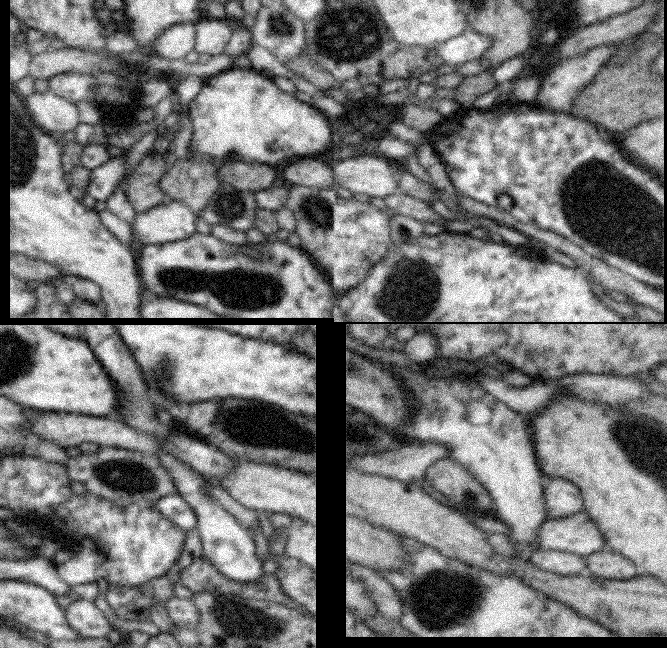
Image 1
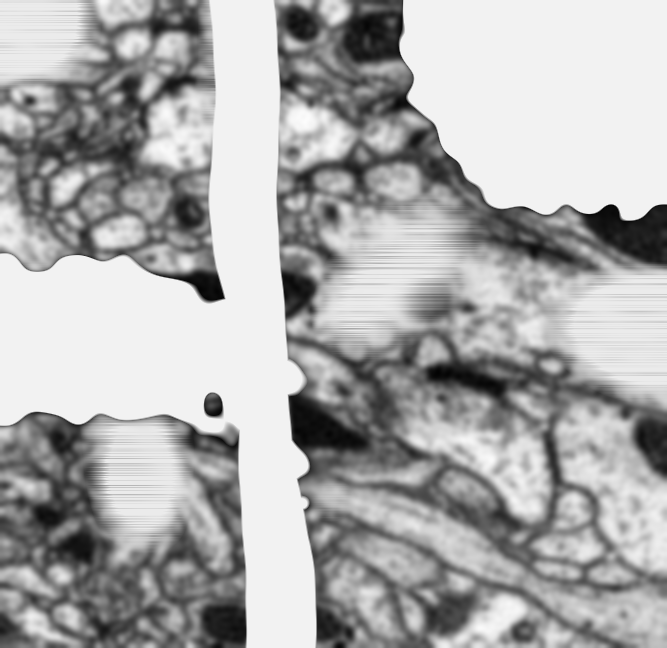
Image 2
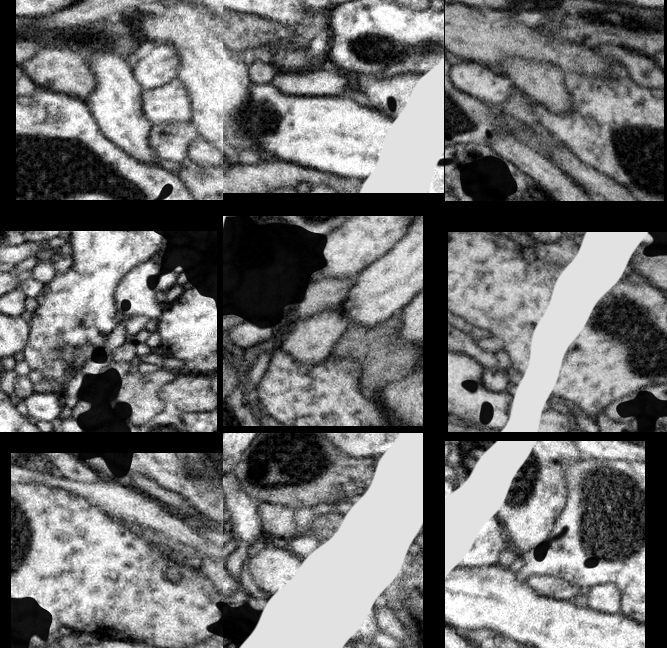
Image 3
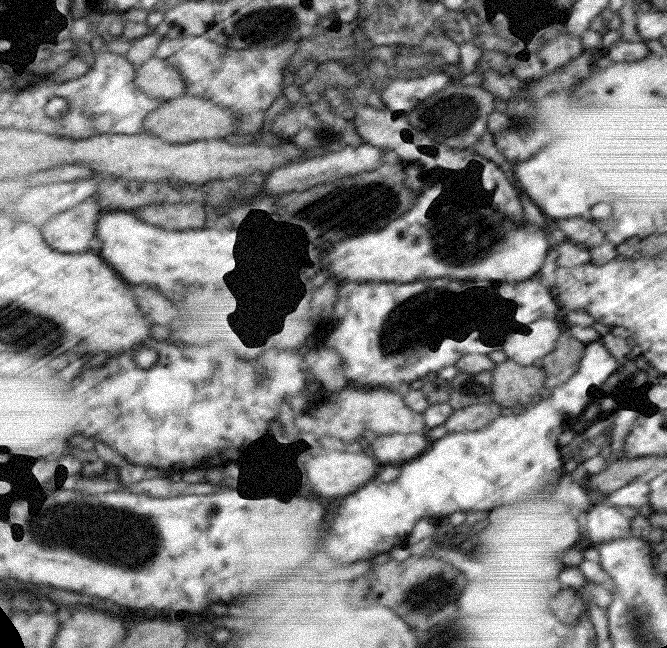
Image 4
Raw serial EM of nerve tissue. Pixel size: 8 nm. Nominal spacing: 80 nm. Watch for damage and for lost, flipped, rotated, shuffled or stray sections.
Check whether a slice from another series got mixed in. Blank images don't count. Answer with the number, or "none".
none

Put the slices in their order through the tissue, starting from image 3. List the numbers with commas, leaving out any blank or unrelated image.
3, 1, 2, 4

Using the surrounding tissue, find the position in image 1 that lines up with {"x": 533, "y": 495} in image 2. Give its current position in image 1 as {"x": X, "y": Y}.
{"x": 516, "y": 485}

